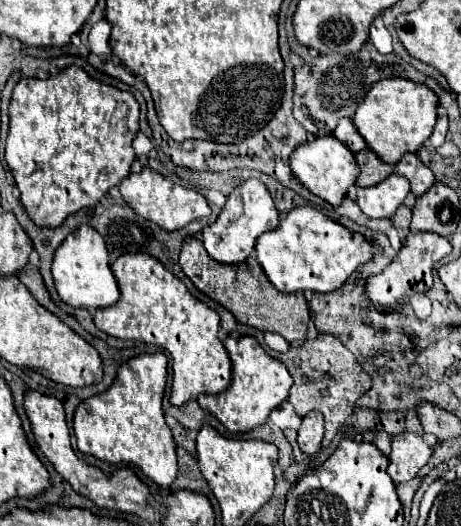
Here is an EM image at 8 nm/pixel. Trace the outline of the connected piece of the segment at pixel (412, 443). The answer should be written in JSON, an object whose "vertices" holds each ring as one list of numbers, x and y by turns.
{"vertices":[[402,432,392,438,392,452,388,456,388,476,400,484,412,480,422,466,426,466,432,456,432,448,424,442,420,434]]}

